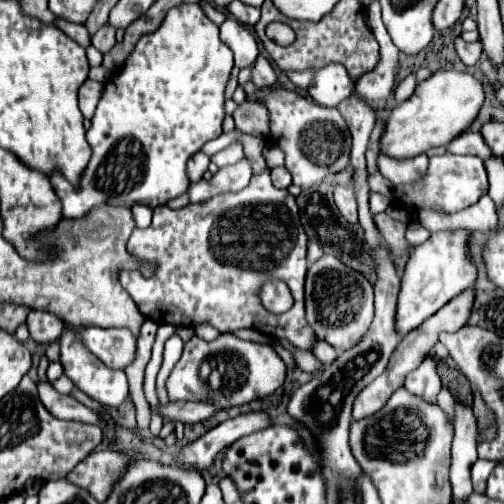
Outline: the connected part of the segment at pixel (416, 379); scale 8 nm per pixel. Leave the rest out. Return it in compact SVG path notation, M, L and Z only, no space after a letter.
M431 351L425 355L421 365L405 377L405 389L413 391L415 395L421 395L423 399L429 399L429 401L437 399L437 393L441 389L441 381L439 381L437 365L435 365Z

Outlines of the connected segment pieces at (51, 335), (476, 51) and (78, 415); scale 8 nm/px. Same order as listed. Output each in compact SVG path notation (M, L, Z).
M31 311L27 319L27 327L31 331L31 339L37 343L53 343L59 339L65 323L47 311Z
M457 37L455 45L457 45L457 55L459 55L459 59L461 59L467 67L473 67L473 65L479 61L479 57L481 57L481 45L479 45L479 43L467 43L467 41L463 41L461 37Z
M39 383L39 395L47 411L51 411L59 419L69 419L69 421L81 421L81 423L101 423L101 413L85 407L71 395L61 395L53 389L51 383Z

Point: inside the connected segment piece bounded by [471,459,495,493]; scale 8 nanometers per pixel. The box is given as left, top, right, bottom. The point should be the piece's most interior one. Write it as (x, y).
(480, 472)

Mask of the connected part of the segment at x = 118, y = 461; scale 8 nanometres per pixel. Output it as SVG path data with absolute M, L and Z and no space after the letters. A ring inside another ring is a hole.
M93 451L81 459L65 477L69 483L89 491L99 503L109 497L109 491L129 463L129 455L115 451Z

